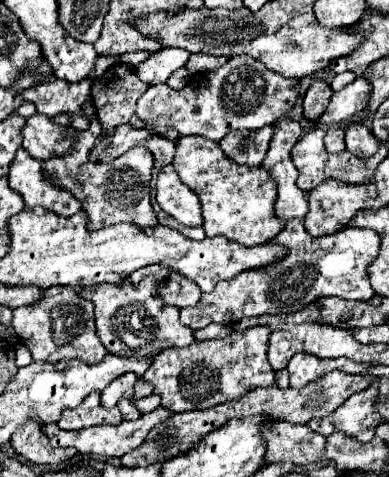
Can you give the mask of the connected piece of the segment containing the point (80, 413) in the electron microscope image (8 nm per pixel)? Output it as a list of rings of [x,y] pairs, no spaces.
[[[91,392],[87,400],[83,400],[77,408],[63,410],[57,426],[63,430],[79,430],[79,428],[89,428],[99,424],[121,424],[123,418],[119,408],[107,410],[101,406],[99,398],[101,398],[99,392]]]

